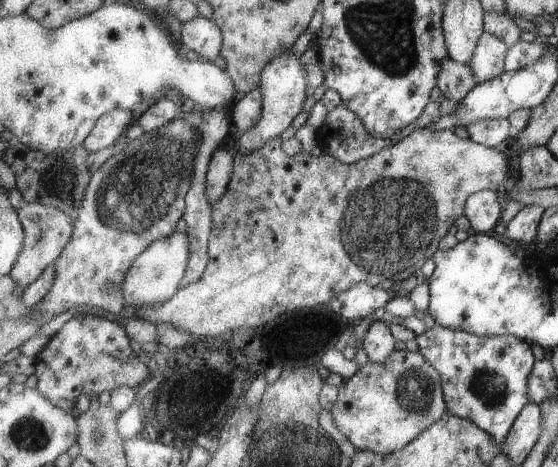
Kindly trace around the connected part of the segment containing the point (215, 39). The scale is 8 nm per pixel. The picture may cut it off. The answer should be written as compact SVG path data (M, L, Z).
M196 16L189 23L182 23L181 42L185 48L194 51L203 59L211 59L211 63L216 57L221 57L224 37L222 28L213 19L206 19Z

